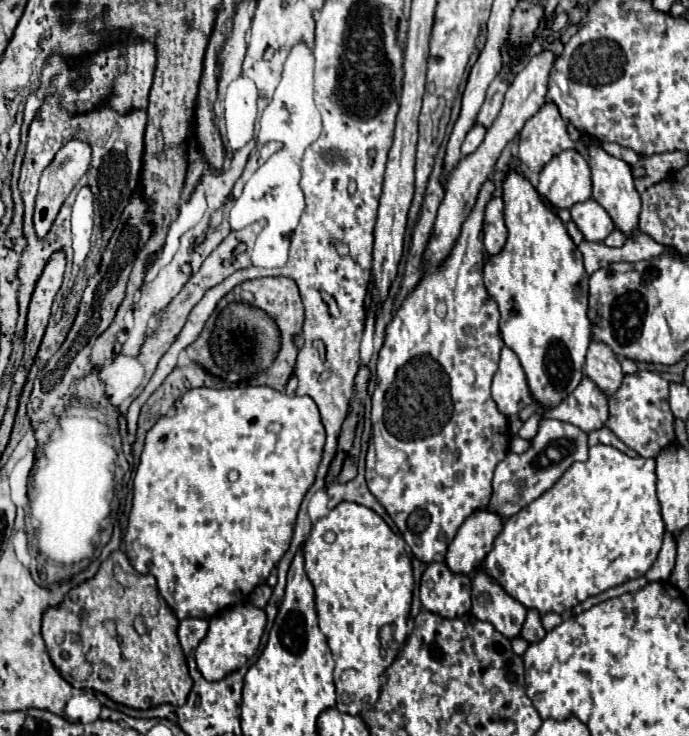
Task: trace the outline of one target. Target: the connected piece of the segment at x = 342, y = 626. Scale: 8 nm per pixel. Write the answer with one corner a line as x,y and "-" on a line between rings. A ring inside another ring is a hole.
340,502
334,510
330,510
330,514
326,518
320,518
314,526
312,532
308,534
306,542
304,542
304,570
316,590
316,610
318,610
318,622
320,622
320,630
326,634
328,638
328,646
332,650
336,668
334,668
334,682
336,682
336,694
338,694
338,704
336,708
340,712
348,712
352,716
360,716
364,710
370,710
380,694
380,686
384,684
384,670
396,660
396,654
400,652
402,644
406,642
406,622
408,622
408,614
410,614
410,602
412,602
412,590
414,590
414,576
412,576
412,560
410,554
406,550
406,542
374,512
368,510
366,506
360,506
356,502

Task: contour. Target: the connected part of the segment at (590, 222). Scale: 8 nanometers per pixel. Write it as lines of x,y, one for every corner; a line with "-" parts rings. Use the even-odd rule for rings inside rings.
594,198
574,204
570,208
570,214
576,226
582,230
584,238
590,242
602,242
614,230
610,214

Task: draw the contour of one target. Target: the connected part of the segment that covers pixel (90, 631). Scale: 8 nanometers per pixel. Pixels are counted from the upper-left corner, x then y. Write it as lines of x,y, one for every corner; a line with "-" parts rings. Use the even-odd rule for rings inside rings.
122,550
112,552
92,580
70,590
60,608
48,608
42,620
42,636
48,654
66,682
80,690
88,688
104,692
114,702
140,710
154,708
154,704
182,706
186,702
186,696
192,688
192,678
188,674
176,630
178,618
160,596
156,578
150,574
138,574
-
82,672
88,676
82,678

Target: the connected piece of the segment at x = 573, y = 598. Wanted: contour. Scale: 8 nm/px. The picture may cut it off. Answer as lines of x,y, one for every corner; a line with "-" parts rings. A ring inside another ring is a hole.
596,444
588,450
586,462
574,462
550,490
504,522
482,568
526,608
536,608
540,614
564,614
590,596
644,576
656,560
662,536
664,520
656,498
654,458
630,458
614,446

